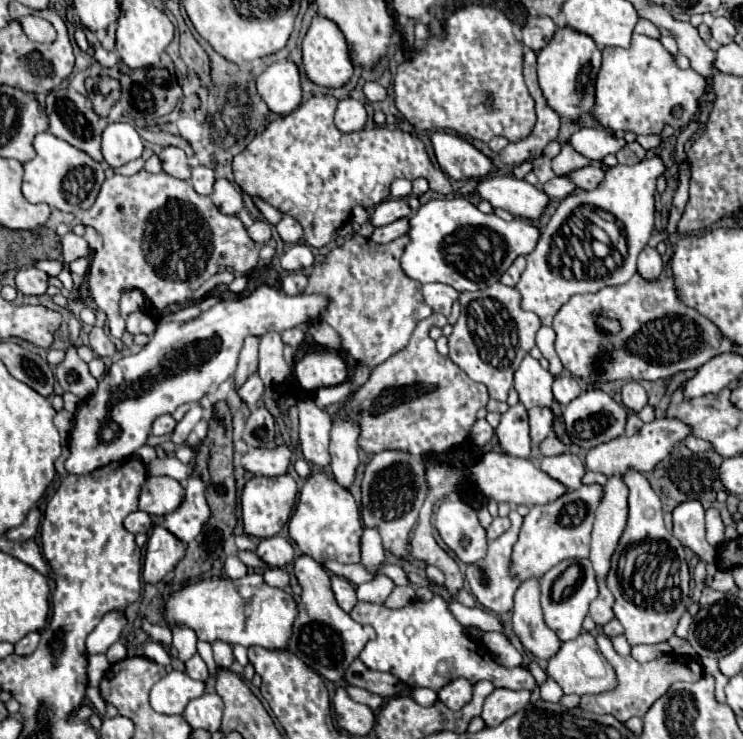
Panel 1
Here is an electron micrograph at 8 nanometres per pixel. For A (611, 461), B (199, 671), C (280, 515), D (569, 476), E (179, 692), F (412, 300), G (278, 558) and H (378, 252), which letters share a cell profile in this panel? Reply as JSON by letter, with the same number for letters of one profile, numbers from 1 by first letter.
{"A":1,"B":2,"C":3,"D":4,"E":5,"F":6,"G":7,"H":6}

